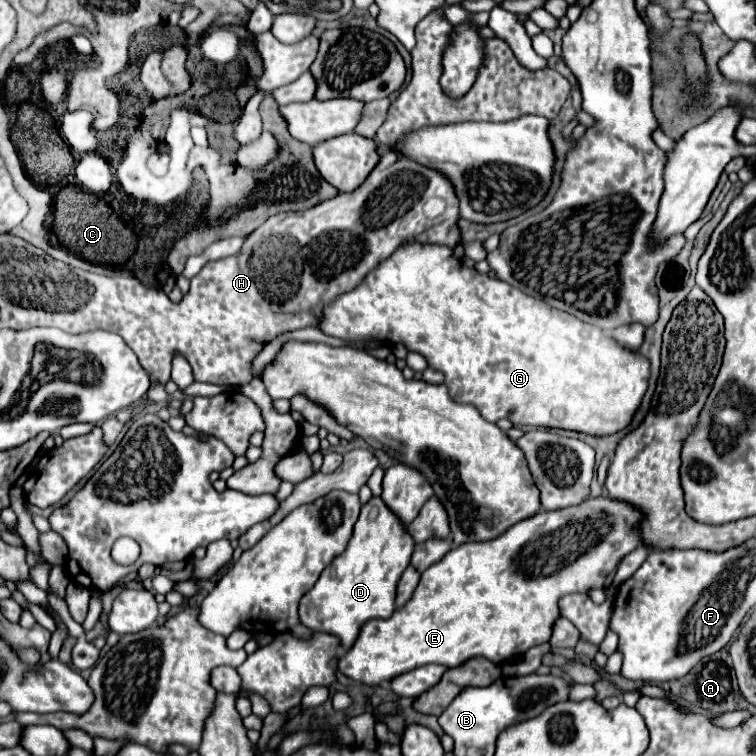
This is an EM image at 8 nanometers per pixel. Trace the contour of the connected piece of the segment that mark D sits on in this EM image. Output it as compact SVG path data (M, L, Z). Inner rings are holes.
M372 497L360 511L346 551L322 571L316 585L300 599L300 623L312 627L312 631L336 635L342 649L348 651L366 621L388 619L392 615L396 583L408 567L412 551L414 541L404 525L380 497Z

